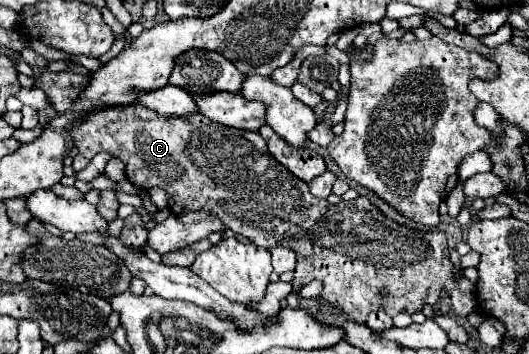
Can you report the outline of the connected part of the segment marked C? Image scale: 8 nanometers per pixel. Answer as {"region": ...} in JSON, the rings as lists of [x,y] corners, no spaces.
{"region":[[[129,105],[111,109],[107,107],[87,115],[81,123],[73,123],[71,135],[79,149],[79,155],[73,163],[75,171],[85,169],[99,151],[107,151],[125,163],[127,179],[137,189],[165,189],[173,215],[201,209],[213,211],[227,225],[227,229],[251,239],[251,243],[257,247],[271,249],[275,245],[285,245],[293,249],[297,255],[293,292],[297,292],[305,283],[319,279],[325,285],[321,297],[341,307],[357,323],[365,323],[367,315],[377,309],[385,309],[389,317],[395,317],[401,311],[413,315],[417,311],[423,311],[425,305],[435,305],[443,289],[449,291],[455,315],[467,317],[477,309],[475,283],[463,277],[461,271],[449,261],[447,235],[443,231],[421,233],[401,227],[381,215],[365,197],[331,205],[309,195],[307,183],[291,175],[279,161],[269,155],[267,143],[257,131],[225,127],[211,119],[205,119],[201,113],[193,115],[193,119],[177,119],[169,115],[157,115],[143,105]]]}

